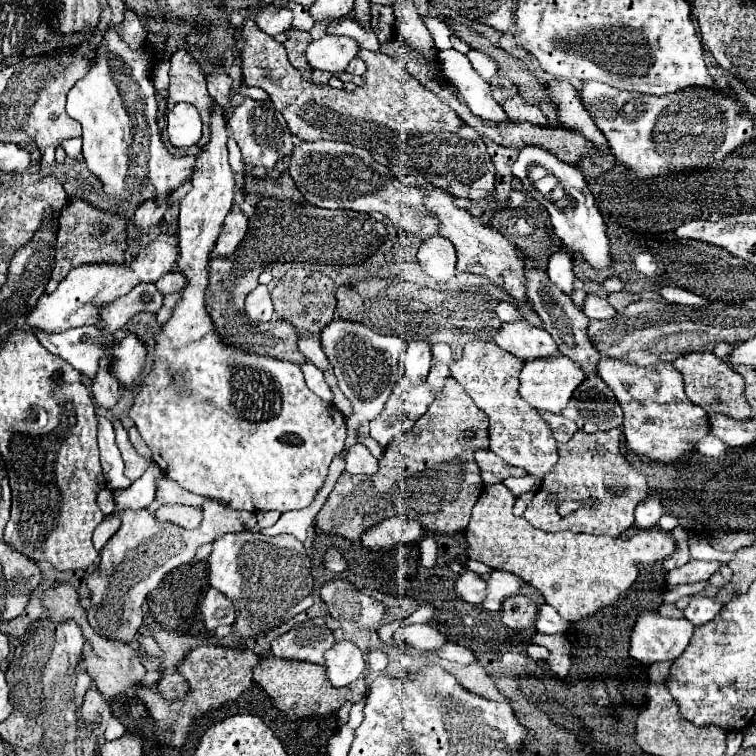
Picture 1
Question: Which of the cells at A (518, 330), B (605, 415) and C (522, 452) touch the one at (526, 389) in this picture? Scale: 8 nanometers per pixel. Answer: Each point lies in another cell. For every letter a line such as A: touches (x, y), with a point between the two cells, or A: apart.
A: touches (541, 357)
B: touches (572, 394)
C: touches (521, 397)

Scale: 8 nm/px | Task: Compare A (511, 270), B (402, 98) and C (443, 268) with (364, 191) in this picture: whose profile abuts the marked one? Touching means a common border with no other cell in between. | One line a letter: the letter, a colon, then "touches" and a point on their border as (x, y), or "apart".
A: touches (424, 212)
B: touches (358, 146)
C: touches (430, 236)

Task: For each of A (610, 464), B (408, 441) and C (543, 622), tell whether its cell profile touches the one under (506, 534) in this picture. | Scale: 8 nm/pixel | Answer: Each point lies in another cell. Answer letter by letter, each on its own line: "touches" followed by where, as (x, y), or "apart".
A: touches (570, 530)
B: touches (472, 509)
C: touches (558, 612)

